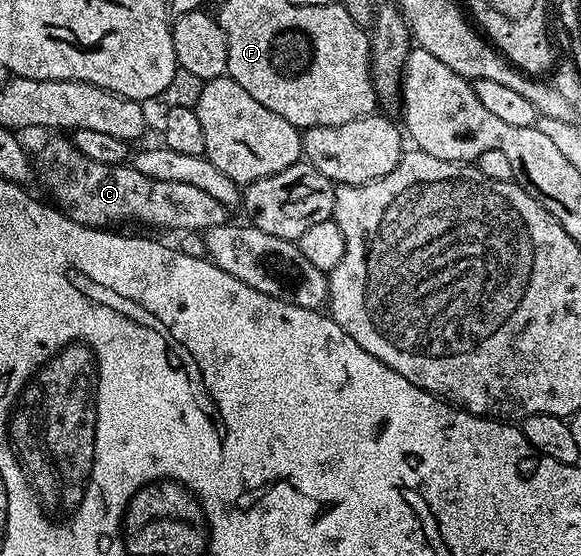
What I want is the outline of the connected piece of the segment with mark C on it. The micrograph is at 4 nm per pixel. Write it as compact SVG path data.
M57 137L61 139L53 139L45 148L41 151L41 163L45 167L49 167L49 189L53 193L54 197L58 199L56 202L60 204L62 208L67 209L67 214L70 219L75 220L76 223L81 223L85 227L100 227L102 229L108 228L110 225L117 225L113 223L125 223L130 219L133 223L146 223L149 227L166 227L169 231L175 231L174 233L182 232L200 232L212 231L214 227L223 225L227 222L227 209L215 199L211 197L211 193L203 193L203 189L195 189L195 185L187 185L186 183L180 183L179 181L155 181L151 177L143 177L143 173L136 171L132 165L122 165L120 163L112 163L111 165L103 165L102 163L96 163L91 161L87 157L83 157L83 153L79 153L79 149L75 149L72 142L65 137Z

